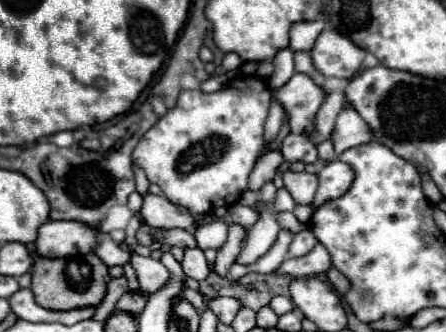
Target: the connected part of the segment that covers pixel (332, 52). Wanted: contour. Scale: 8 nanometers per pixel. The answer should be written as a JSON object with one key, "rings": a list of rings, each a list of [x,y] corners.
{"rings":[[[324,30],[310,50],[312,64],[318,72],[326,78],[336,76],[342,80],[348,80],[358,72],[364,54],[366,52],[362,48],[336,30]]]}

